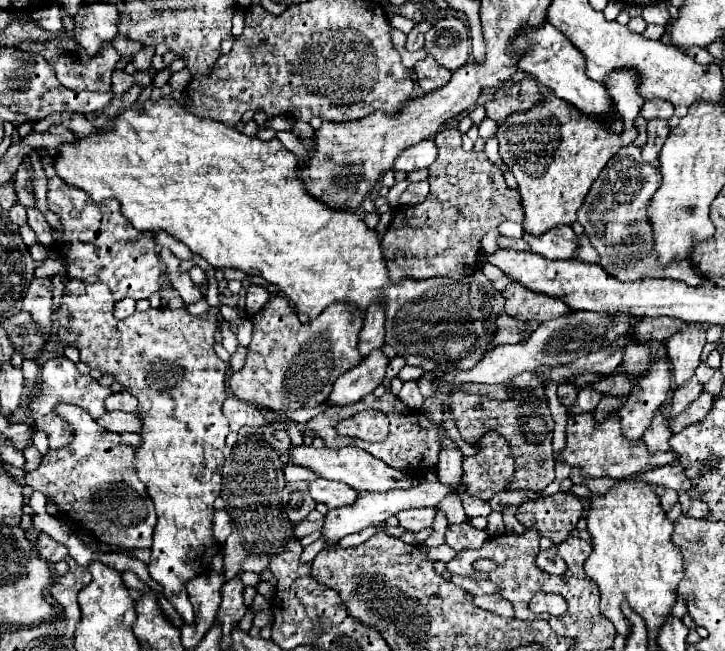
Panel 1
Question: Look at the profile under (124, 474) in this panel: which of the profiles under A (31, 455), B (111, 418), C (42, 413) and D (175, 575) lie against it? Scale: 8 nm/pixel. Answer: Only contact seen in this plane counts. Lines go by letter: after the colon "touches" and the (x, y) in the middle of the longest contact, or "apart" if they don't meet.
A: touches (36, 467)
B: touches (104, 428)
C: touches (66, 422)
D: touches (148, 495)

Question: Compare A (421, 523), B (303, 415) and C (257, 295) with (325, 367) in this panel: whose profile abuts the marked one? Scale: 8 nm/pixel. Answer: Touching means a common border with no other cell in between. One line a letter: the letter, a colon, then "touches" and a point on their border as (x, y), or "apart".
A: apart
B: touches (303, 407)
C: touches (266, 304)

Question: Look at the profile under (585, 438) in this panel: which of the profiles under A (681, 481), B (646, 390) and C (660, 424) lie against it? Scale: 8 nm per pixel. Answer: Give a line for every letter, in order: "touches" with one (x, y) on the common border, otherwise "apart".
A: touches (655, 467)
B: touches (624, 434)
C: touches (651, 451)

